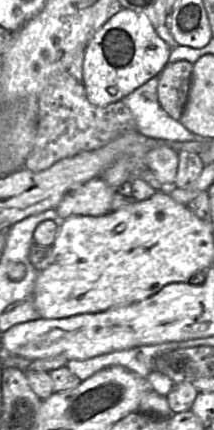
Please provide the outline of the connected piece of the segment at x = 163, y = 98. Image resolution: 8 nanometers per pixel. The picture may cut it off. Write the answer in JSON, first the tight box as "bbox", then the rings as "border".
{"bbox":[158,60,193,120],"border":[[[186,60],[168,63],[159,74],[158,101],[162,109],[174,120],[179,120],[183,113],[193,65]]]}

